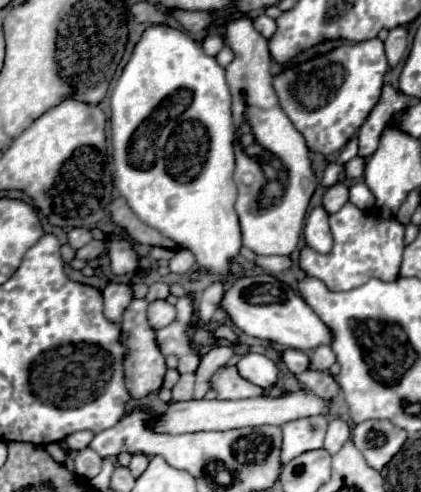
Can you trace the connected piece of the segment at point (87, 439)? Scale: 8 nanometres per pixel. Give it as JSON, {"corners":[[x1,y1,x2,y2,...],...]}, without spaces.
{"corners":[[77,431,77,433,69,435,69,439,63,439,63,441,71,451,79,451,79,449,85,449,91,443,93,435,95,435,93,431]]}

